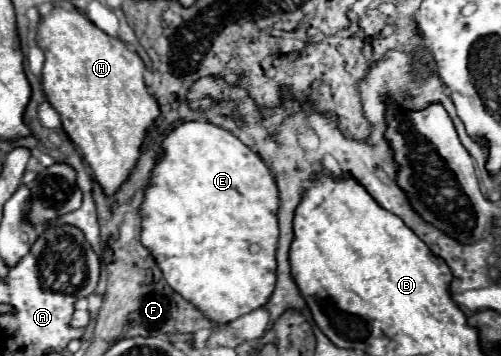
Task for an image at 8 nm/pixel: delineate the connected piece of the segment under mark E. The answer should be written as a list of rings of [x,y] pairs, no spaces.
[[[185,122],[177,130],[173,130],[165,140],[163,140],[163,152],[159,164],[153,168],[151,174],[151,184],[145,192],[145,200],[141,204],[141,216],[143,216],[143,230],[141,230],[141,242],[149,252],[153,254],[157,266],[161,268],[167,284],[179,292],[185,300],[195,304],[205,316],[215,322],[215,324],[229,324],[235,322],[237,318],[265,306],[275,290],[275,280],[277,280],[277,262],[275,262],[275,252],[277,252],[277,242],[279,242],[279,224],[277,224],[277,210],[279,210],[279,190],[275,184],[273,174],[269,168],[263,164],[263,160],[249,150],[233,132],[207,124],[207,122]]]

